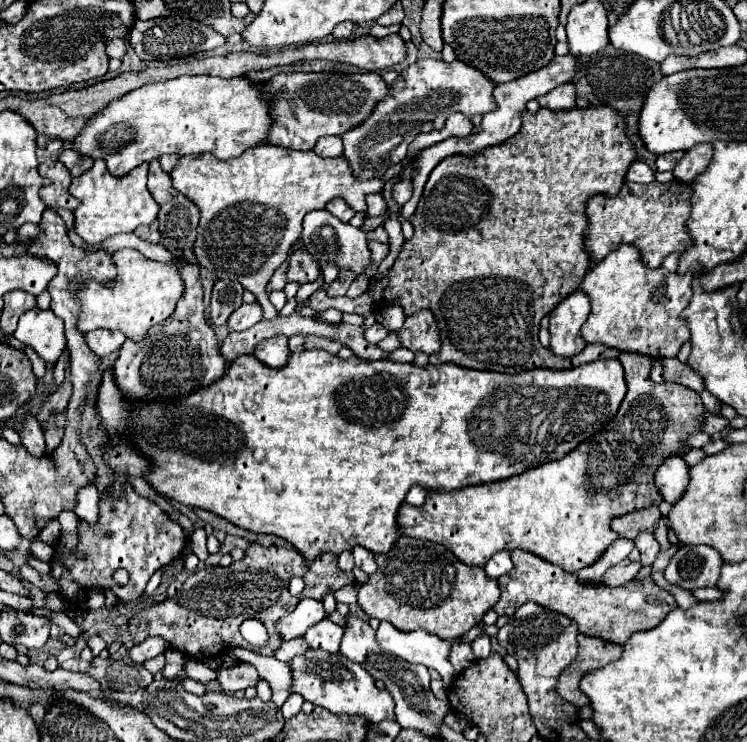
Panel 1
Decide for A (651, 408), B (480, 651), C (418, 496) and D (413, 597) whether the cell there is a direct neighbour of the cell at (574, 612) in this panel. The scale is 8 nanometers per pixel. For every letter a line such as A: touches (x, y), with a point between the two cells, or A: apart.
A: touches (544, 560)
B: apart
C: apart
D: touches (499, 595)

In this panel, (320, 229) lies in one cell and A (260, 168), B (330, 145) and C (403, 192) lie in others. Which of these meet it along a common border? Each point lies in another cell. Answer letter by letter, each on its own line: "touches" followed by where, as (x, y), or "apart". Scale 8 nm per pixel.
A: touches (303, 219)
B: apart
C: apart

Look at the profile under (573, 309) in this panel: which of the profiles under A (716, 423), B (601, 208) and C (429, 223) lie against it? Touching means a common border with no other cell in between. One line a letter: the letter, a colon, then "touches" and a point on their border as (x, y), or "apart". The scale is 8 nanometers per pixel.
A: apart
B: apart
C: touches (564, 356)

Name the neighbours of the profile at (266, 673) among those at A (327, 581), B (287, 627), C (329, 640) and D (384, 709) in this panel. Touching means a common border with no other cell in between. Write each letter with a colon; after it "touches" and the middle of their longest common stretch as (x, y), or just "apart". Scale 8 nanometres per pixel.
A: touches (250, 649)
B: apart
C: apart
D: touches (291, 676)

